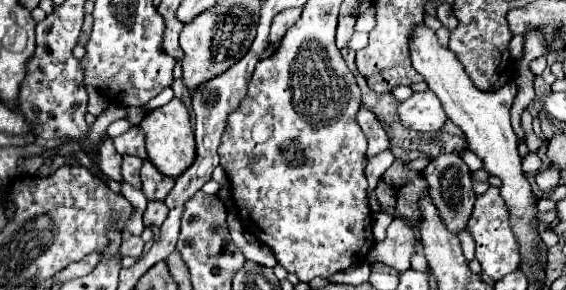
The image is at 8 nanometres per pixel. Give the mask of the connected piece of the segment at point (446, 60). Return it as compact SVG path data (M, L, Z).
M420 24L414 28L414 34L410 36L410 60L416 72L420 72L428 84L428 88L438 96L438 100L442 102L442 108L446 112L446 116L462 128L462 132L468 138L468 150L472 150L474 154L478 154L484 160L484 170L488 170L490 174L502 178L502 186L500 192L506 200L506 206L510 210L510 220L512 220L512 228L516 234L516 240L520 244L520 256L522 256L522 264L530 262L532 268L536 270L536 274L540 274L540 266L536 264L536 256L538 256L538 230L536 230L536 204L532 202L532 188L530 182L526 180L524 172L522 172L522 158L518 154L516 148L516 134L510 126L510 106L512 100L516 96L516 86L514 82L508 82L498 92L482 92L474 86L474 82L470 80L470 76L466 74L464 66L460 64L458 56L442 46L438 42L436 32L432 32L426 24Z

